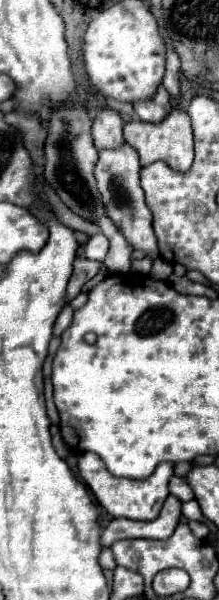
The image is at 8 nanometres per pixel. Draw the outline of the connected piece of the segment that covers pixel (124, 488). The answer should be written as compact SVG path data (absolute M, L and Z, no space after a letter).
M82 452L78 456L78 470L80 470L80 478L88 484L90 492L96 496L98 504L114 518L132 518L132 520L152 520L160 514L162 506L164 506L164 498L170 494L168 492L168 480L174 474L174 464L170 462L162 462L154 474L150 478L144 480L132 480L132 478L116 478L114 474L108 472L108 468L104 468L104 462L100 458L96 458L96 454L92 452Z

